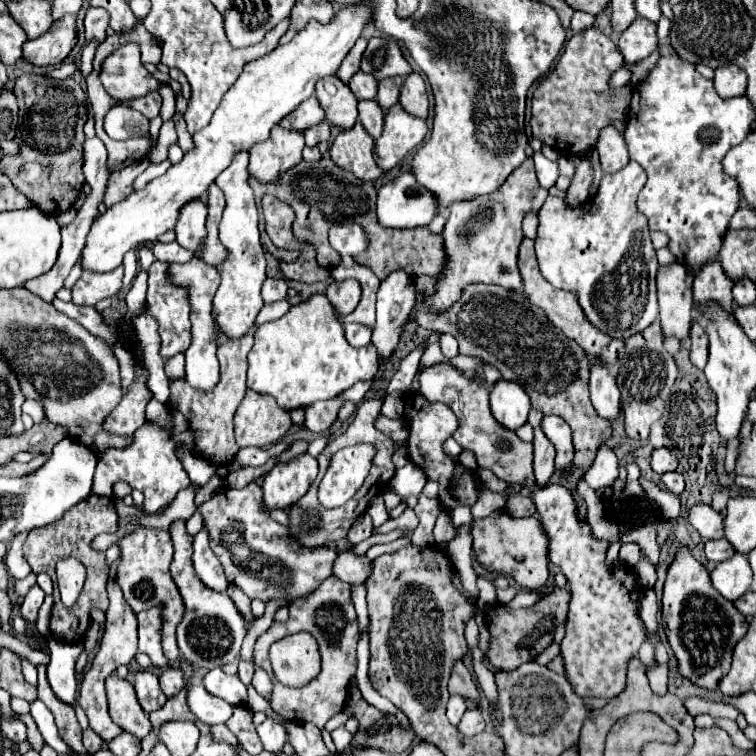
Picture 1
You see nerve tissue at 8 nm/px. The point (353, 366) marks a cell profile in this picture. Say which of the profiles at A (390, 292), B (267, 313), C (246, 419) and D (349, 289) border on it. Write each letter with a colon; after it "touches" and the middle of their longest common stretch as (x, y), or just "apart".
A: touches (376, 354)
B: touches (274, 319)
C: touches (271, 396)
D: touches (331, 304)

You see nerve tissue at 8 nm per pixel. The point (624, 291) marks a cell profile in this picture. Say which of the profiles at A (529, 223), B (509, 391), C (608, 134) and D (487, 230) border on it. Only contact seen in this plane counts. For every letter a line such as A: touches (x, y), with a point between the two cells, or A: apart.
A: touches (537, 225)
B: apart
C: touches (619, 171)
D: touches (543, 202)

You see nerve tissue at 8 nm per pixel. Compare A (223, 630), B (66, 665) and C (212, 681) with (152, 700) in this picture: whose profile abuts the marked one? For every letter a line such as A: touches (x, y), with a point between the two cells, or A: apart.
A: apart
B: apart
C: apart

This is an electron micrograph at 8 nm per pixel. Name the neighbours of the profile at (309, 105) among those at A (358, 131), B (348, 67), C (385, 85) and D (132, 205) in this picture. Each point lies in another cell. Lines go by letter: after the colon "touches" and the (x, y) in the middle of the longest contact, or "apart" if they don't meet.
A: apart
B: apart
C: apart
D: touches (295, 107)

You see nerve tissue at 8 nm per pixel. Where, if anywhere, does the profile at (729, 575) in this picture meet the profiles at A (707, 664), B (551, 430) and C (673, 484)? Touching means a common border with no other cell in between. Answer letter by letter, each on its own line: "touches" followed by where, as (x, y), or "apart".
A: touches (717, 590)
B: apart
C: apart

